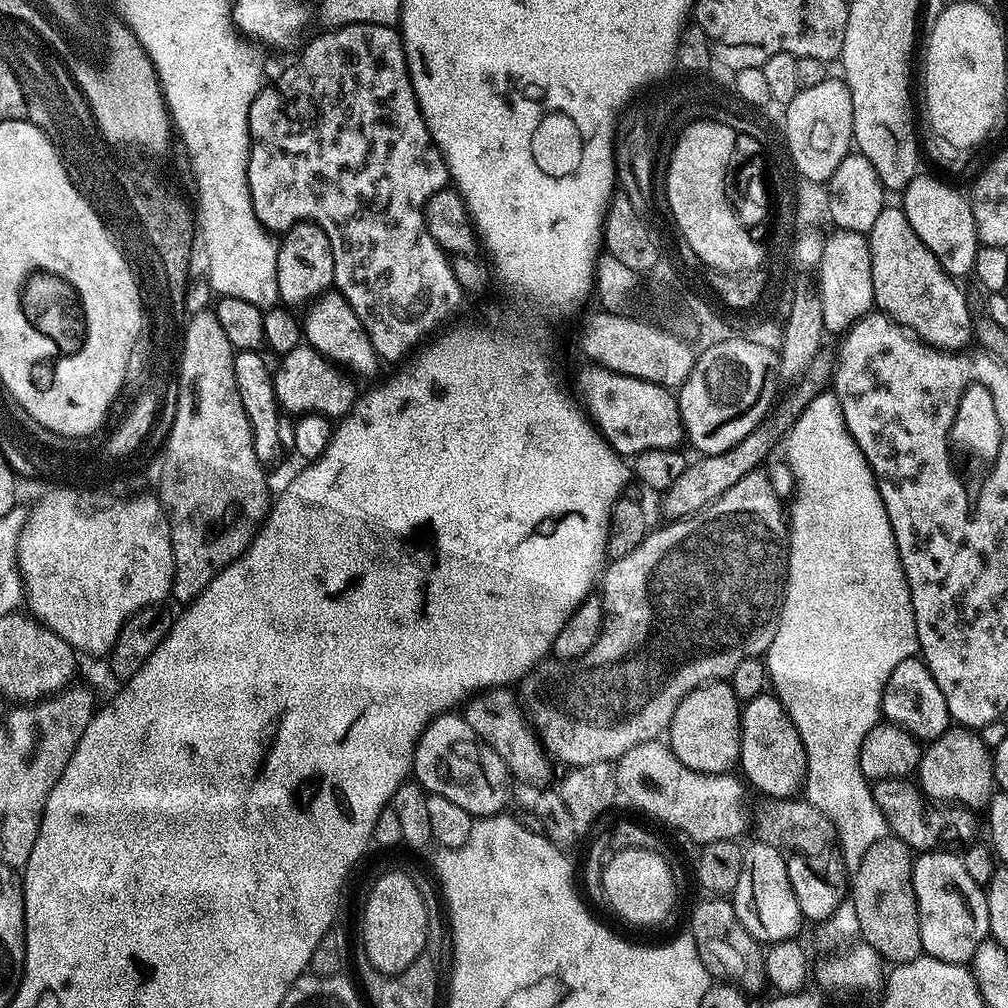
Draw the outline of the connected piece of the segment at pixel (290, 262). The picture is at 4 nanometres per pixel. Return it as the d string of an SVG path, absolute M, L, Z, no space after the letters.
M297 222L292 229L283 233L277 250L278 296L281 305L311 305L333 287L335 278L334 254L330 250L330 238L326 238L326 230L311 222Z

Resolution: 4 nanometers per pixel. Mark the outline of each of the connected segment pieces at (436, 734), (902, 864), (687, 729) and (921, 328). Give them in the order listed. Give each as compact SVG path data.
M449 710L441 712L428 723L416 742L412 759L415 783L433 796L450 798L473 818L498 816L508 804L510 773L503 758L489 744L478 739L463 715Z
M889 834L869 847L862 866L850 878L850 901L858 914L859 939L892 966L914 962L924 951L914 898L913 859L913 849Z
M713 682L703 688L695 688L689 696L682 698L666 733L672 753L690 770L717 776L720 772L731 773L740 758L740 713L742 702L734 694L731 683Z
M885 206L874 226L866 234L872 259L872 281L874 282L874 304L883 315L892 317L897 324L903 324L905 329L914 330L915 335L933 348L945 350L960 350L965 347L968 339L974 336L974 320L968 309L968 300L959 288L957 281L945 272L944 268L930 254L930 250L914 234L914 226L910 226L910 218L906 218L903 207Z

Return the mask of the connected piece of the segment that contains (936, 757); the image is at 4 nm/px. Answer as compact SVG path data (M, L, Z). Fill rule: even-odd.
M963 726L949 727L937 740L923 749L918 769L918 787L929 801L941 800L944 806L963 806L969 810L987 809L994 795L992 754L982 738L973 729Z

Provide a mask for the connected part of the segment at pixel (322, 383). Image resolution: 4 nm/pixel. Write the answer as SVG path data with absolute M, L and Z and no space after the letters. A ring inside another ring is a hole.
M301 346L279 357L278 363L280 369L277 367L274 372L276 403L285 413L316 413L329 418L343 418L351 412L352 405L358 399L358 392L352 389L342 376L344 374L321 352L316 352L310 346Z

